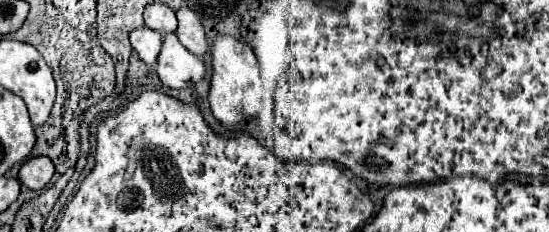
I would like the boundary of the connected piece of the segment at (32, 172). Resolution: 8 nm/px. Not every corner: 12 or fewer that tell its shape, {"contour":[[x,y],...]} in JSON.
{"contour":[[27,159],[19,169],[19,181],[39,191],[51,181],[51,159]]}

